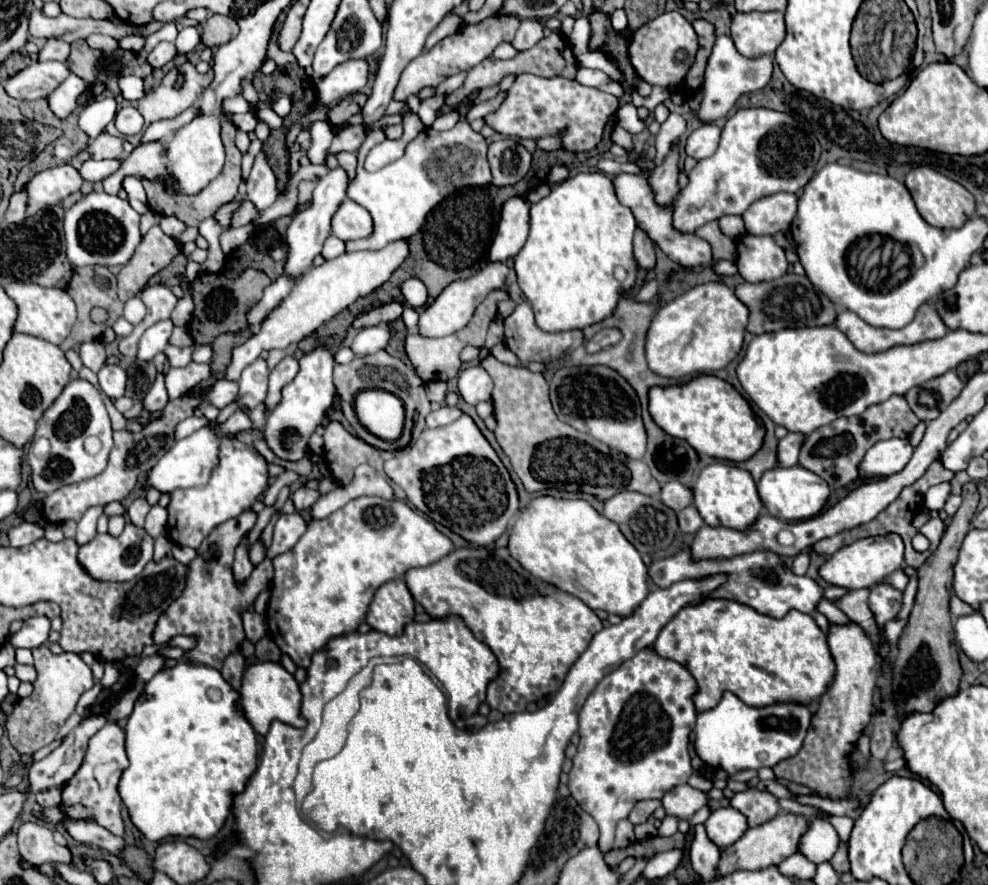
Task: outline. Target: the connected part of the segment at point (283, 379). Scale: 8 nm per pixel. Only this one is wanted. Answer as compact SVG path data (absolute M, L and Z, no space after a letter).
M289 351L289 353L279 361L279 365L269 373L269 393L267 393L267 399L265 399L267 411L271 411L271 409L279 403L279 399L281 399L281 389L295 379L297 371L299 371L299 361L297 361L295 355Z

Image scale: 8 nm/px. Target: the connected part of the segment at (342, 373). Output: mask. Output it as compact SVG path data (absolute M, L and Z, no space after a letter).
M379 351L379 353L375 353L375 355L365 355L365 357L355 357L349 365L337 365L337 367L335 367L335 389L337 389L337 395L339 395L339 399L341 399L341 411L343 411L345 419L351 423L351 427L355 429L355 433L361 435L365 443L369 443L369 445L373 445L373 447L377 447L377 449L385 449L385 451L403 449L403 447L411 441L413 417L411 417L411 413L409 413L409 417L407 417L407 421L405 421L405 431L401 433L401 437L399 437L397 441L393 441L393 443L381 441L381 439L377 439L375 435L371 435L371 433L355 419L355 415L353 415L353 399L355 399L355 393L361 391L361 389L393 389L395 395L405 397L405 399L407 399L407 397L425 395L425 383L421 383L421 379L417 381L415 377L417 377L417 375L415 375L413 369L409 369L401 359L391 357L387 351Z

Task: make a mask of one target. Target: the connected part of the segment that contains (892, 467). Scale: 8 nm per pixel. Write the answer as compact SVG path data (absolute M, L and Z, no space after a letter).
M887 439L881 443L875 443L863 463L861 463L861 471L865 475L871 477L885 477L885 475L893 475L893 471L901 471L909 459L913 455L913 445L909 443L909 439Z

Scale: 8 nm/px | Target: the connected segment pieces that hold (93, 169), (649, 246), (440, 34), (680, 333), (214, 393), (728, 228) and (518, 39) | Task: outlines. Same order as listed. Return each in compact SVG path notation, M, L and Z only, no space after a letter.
M89 159L83 163L83 167L79 169L81 177L85 181L103 181L105 177L109 177L113 171L117 171L121 161L117 159L105 159L105 161L95 161L95 159Z
M641 229L635 231L635 259L637 259L639 267L643 267L647 271L655 269L655 247Z
M447 15L445 19L443 19L443 23L429 35L429 39L425 41L425 49L429 51L429 49L433 49L443 37L447 37L447 35L453 35L453 33L457 33L457 31L461 31L465 27L465 23L463 23L463 19L461 17L453 17L453 15Z
M709 281L691 287L683 295L663 303L653 315L645 339L647 365L655 375L669 379L707 375L725 369L743 347L747 323L747 305L725 283Z
M217 381L211 391L195 391L199 397L203 397L205 403L211 403L219 409L231 405L239 397L239 385L235 381Z
M729 215L729 217L721 217L721 219L719 219L719 227L721 227L723 235L731 237L733 241L737 241L737 239L741 239L741 237L747 235L741 217L733 217L733 215Z
M523 19L511 45L519 51L525 51L525 49L531 49L533 45L537 45L541 39L543 39L541 23L537 19Z

